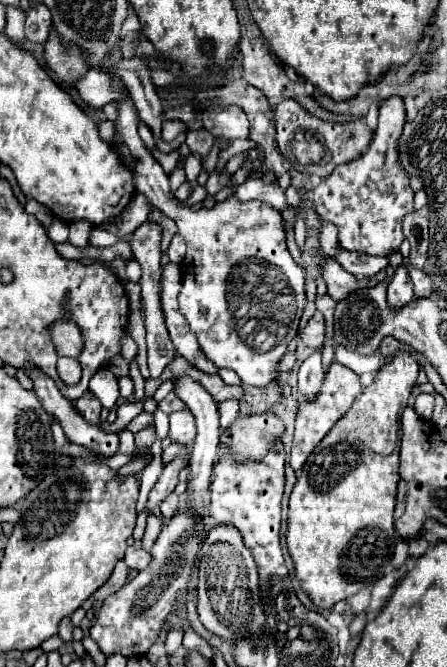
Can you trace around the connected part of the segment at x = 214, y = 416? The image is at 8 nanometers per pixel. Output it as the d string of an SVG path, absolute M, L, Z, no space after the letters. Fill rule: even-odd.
M174 375L172 383L174 383L174 393L186 403L186 407L196 417L198 435L192 445L192 461L188 465L190 477L188 477L186 495L188 495L188 505L196 511L196 515L200 515L200 513L206 513L206 503L210 501L210 493L208 493L210 491L210 477L212 477L212 467L216 463L216 455L218 455L218 437L220 437L218 409L216 409L216 401L212 399L212 395L198 381L194 381L190 375Z

